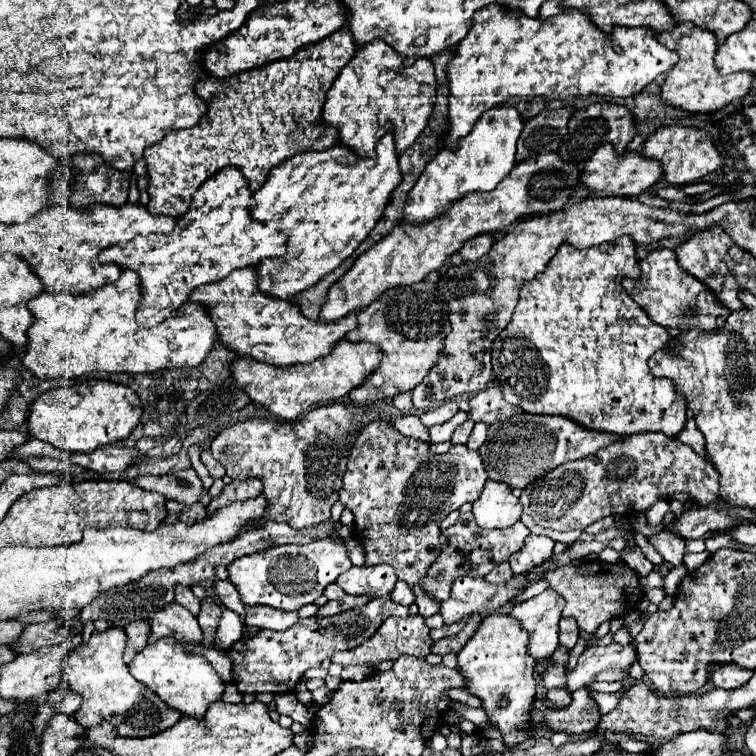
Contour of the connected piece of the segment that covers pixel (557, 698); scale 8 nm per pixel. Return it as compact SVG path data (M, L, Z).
M553 688L553 690L547 690L547 700L555 708L565 708L571 704L571 694L565 688Z

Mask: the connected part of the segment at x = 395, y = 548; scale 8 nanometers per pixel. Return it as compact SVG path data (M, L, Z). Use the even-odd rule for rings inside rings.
M375 420L373 424L367 424L359 432L359 438L349 454L347 472L343 476L343 488L339 490L339 500L355 516L351 536L365 550L365 566L389 564L395 568L397 578L407 582L415 592L415 604L419 606L419 614L425 618L439 612L439 600L429 598L419 586L419 580L427 574L429 566L437 560L441 552L439 526L449 512L459 510L459 506L463 506L465 502L475 502L481 496L485 482L487 472L477 452L471 452L467 446L451 446L449 452L435 454L425 442L399 436L399 432L395 432L387 420Z

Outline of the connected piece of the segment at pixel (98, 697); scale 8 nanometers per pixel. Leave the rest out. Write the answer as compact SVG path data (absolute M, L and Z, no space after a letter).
M109 628L105 632L95 632L87 646L79 646L67 656L69 666L64 672L67 689L75 690L83 698L79 710L75 712L75 720L85 728L99 726L107 720L115 724L121 736L129 738L145 738L159 734L179 722L181 714L165 706L159 696L151 692L151 688L145 688L131 676L127 664L123 662L125 646L125 632L121 628Z

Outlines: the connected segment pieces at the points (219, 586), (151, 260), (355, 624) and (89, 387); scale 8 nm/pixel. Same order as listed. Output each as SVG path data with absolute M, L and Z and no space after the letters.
M217 580L217 582L213 582L213 592L215 592L215 596L219 598L221 606L225 606L225 608L229 608L229 610L237 612L239 616L243 616L245 606L239 602L237 590L235 590L235 586L233 586L233 584L229 584L229 580L223 580L223 582L221 582L221 580Z
M223 168L195 192L187 216L179 218L175 230L165 236L143 236L105 248L99 252L101 264L117 264L121 270L133 270L141 280L139 310L159 304L158 324L169 317L191 290L203 284L219 282L237 268L257 266L267 258L277 258L281 252L281 234L271 232L267 224L255 222L249 214L251 190L239 168Z
M375 598L363 608L347 610L331 618L305 618L299 620L285 632L271 632L261 630L257 636L243 638L235 642L227 656L233 662L233 680L239 692L243 694L257 694L257 692L271 692L271 694L285 694L295 690L297 682L303 678L307 668L321 666L325 658L331 658L339 650L351 650L371 638L383 620L391 616L407 616L409 608L393 602L391 598Z
M87 380L69 388L49 390L31 404L27 418L29 434L65 452L93 452L99 446L125 440L141 422L143 404L139 396L123 384L109 380Z

